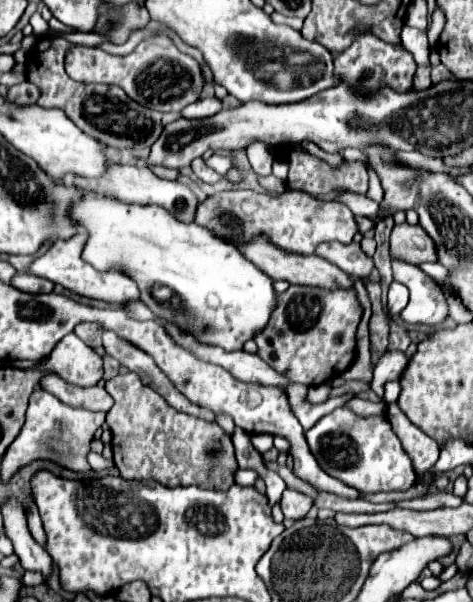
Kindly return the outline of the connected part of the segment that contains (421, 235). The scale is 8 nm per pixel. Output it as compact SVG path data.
M408 222L394 226L390 236L390 252L400 260L410 260L410 264L436 262L434 242L426 236L422 226L410 226Z

